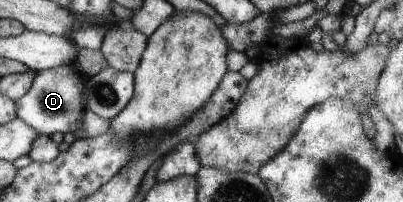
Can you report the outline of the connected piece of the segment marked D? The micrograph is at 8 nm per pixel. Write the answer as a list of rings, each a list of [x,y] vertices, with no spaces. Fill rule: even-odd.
[[[70,63],[61,64],[38,72],[32,88],[16,101],[18,117],[37,128],[41,134],[54,136],[60,133],[72,133],[82,119],[85,110],[83,95],[84,85]]]

